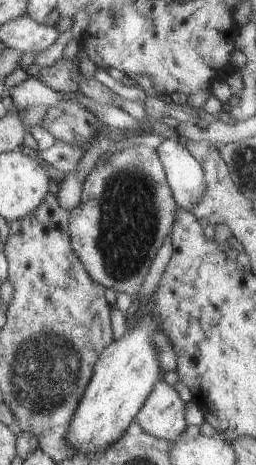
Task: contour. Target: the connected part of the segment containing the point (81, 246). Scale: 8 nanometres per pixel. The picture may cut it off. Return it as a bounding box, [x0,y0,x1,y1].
[68,145,176,299]

